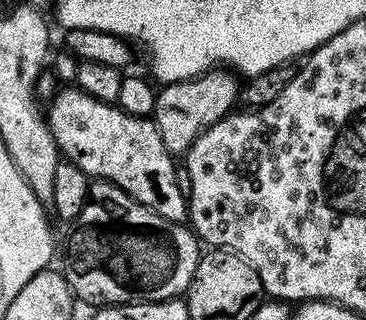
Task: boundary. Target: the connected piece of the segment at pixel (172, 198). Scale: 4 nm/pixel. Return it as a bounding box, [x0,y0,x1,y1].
[45,85,188,223]

